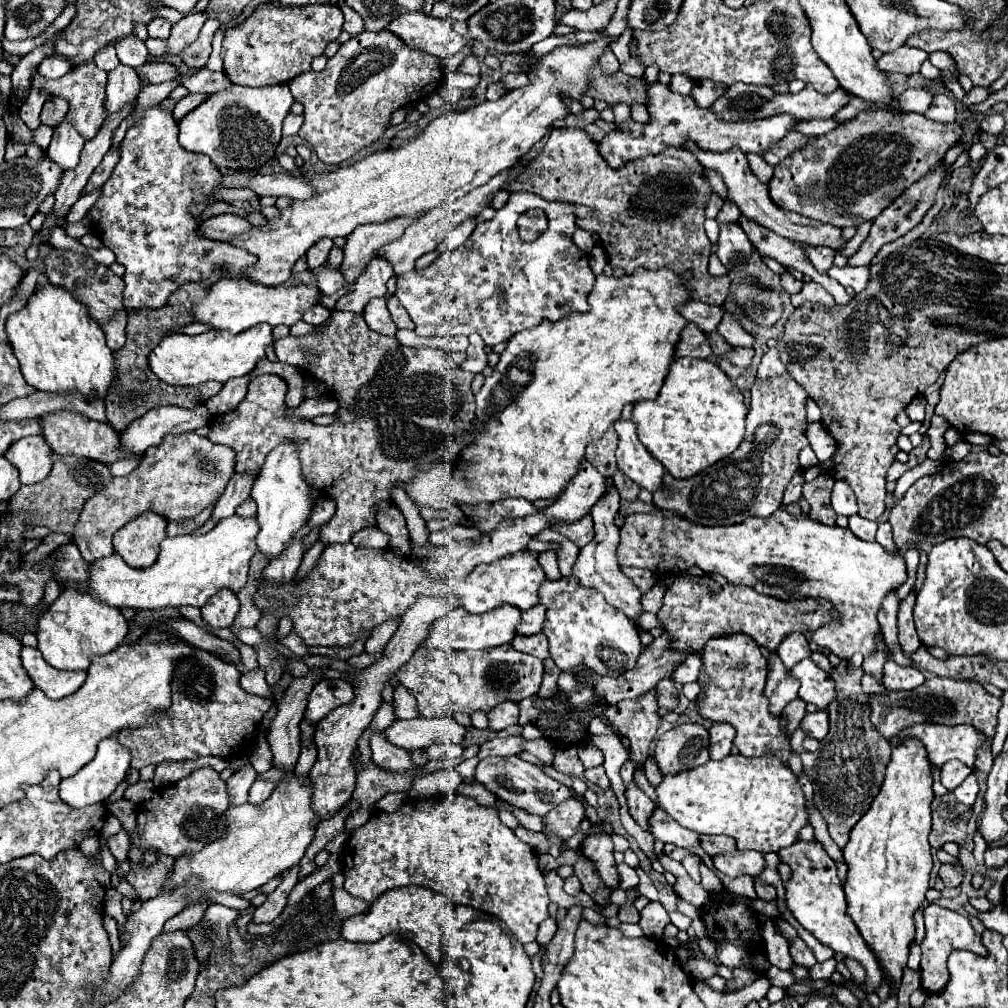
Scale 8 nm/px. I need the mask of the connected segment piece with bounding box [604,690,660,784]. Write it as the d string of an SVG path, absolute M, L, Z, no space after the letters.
M654 690L638 696L636 700L622 700L604 712L606 722L614 728L614 732L630 740L632 760L626 762L622 768L624 784L630 784L634 780L636 768L640 768L648 758L648 750L652 740L656 738L660 722L660 716L656 712L658 702Z

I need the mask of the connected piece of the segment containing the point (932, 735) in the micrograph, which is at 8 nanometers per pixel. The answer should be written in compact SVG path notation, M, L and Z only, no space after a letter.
M914 724L900 730L896 742L904 742L906 738L920 740L928 752L930 764L934 766L942 766L944 762L956 758L966 766L974 768L976 748L984 744L984 736L980 736L980 732L974 732L972 726Z

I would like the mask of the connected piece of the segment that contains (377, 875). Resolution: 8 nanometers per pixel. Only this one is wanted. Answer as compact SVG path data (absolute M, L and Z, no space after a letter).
M460 794L408 802L392 814L374 812L372 818L350 836L344 848L344 876L344 888L354 898L362 898L366 902L374 902L380 894L392 888L410 884L446 894L454 904L470 906L502 920L520 944L534 942L538 926L548 916L544 876L532 848L518 840L516 834L500 822L496 810L484 808Z

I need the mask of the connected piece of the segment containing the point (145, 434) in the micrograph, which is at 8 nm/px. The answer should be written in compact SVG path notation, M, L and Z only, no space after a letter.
M152 408L134 420L122 434L120 434L120 448L132 454L144 454L150 446L162 442L168 434L182 434L192 432L200 426L208 426L210 412L208 408Z

